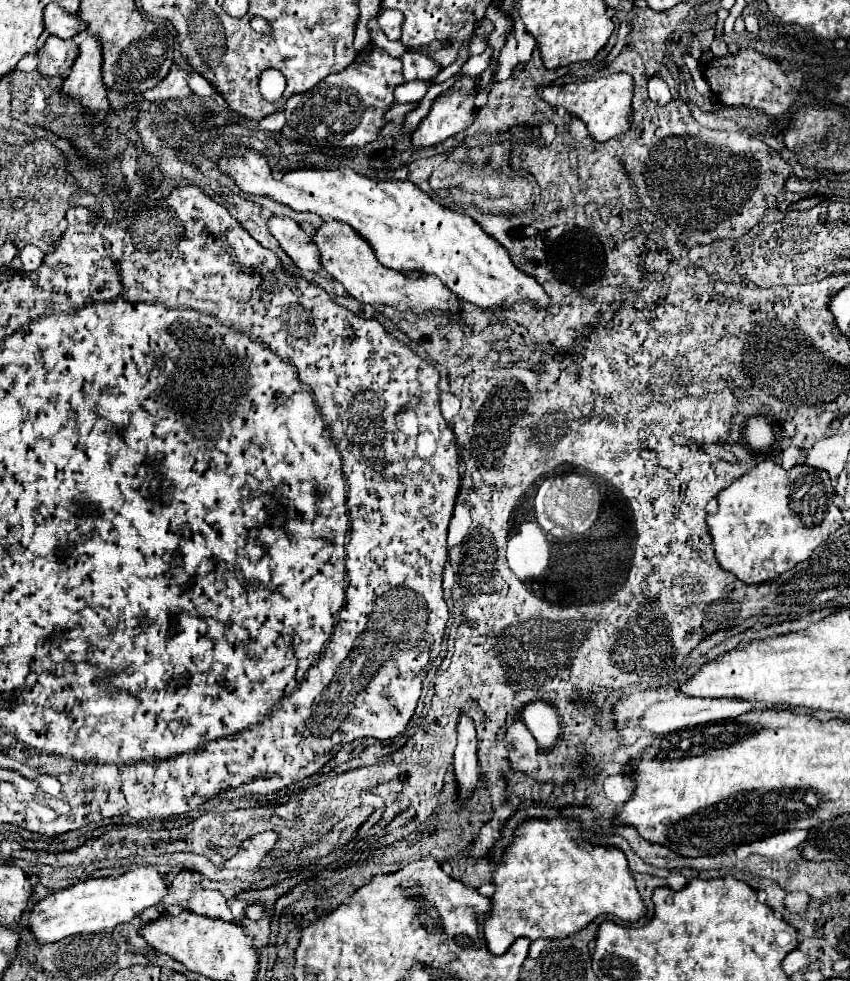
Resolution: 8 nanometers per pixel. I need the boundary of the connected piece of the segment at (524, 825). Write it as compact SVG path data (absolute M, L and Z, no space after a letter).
M554 817L554 819L524 819L514 829L510 845L504 849L500 863L492 873L494 895L490 897L492 909L484 917L484 937L488 951L502 955L518 937L528 939L560 939L586 927L594 917L608 913L624 921L638 921L644 917L646 909L636 891L632 873L628 869L626 857L618 847L592 845L582 837L582 821L576 817Z

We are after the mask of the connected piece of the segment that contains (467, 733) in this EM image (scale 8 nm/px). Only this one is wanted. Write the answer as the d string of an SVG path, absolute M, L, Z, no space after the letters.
M460 713L456 733L458 733L458 745L454 751L454 773L460 785L460 801L464 801L472 793L478 781L476 729L474 721L466 713Z

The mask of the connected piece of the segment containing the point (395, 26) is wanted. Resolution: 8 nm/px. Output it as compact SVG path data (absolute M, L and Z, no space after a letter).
M380 11L378 15L378 25L384 31L384 35L390 41L400 39L400 25L402 25L402 13L400 11Z

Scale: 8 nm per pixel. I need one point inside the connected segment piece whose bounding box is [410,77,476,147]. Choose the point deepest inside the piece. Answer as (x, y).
(453, 112)

